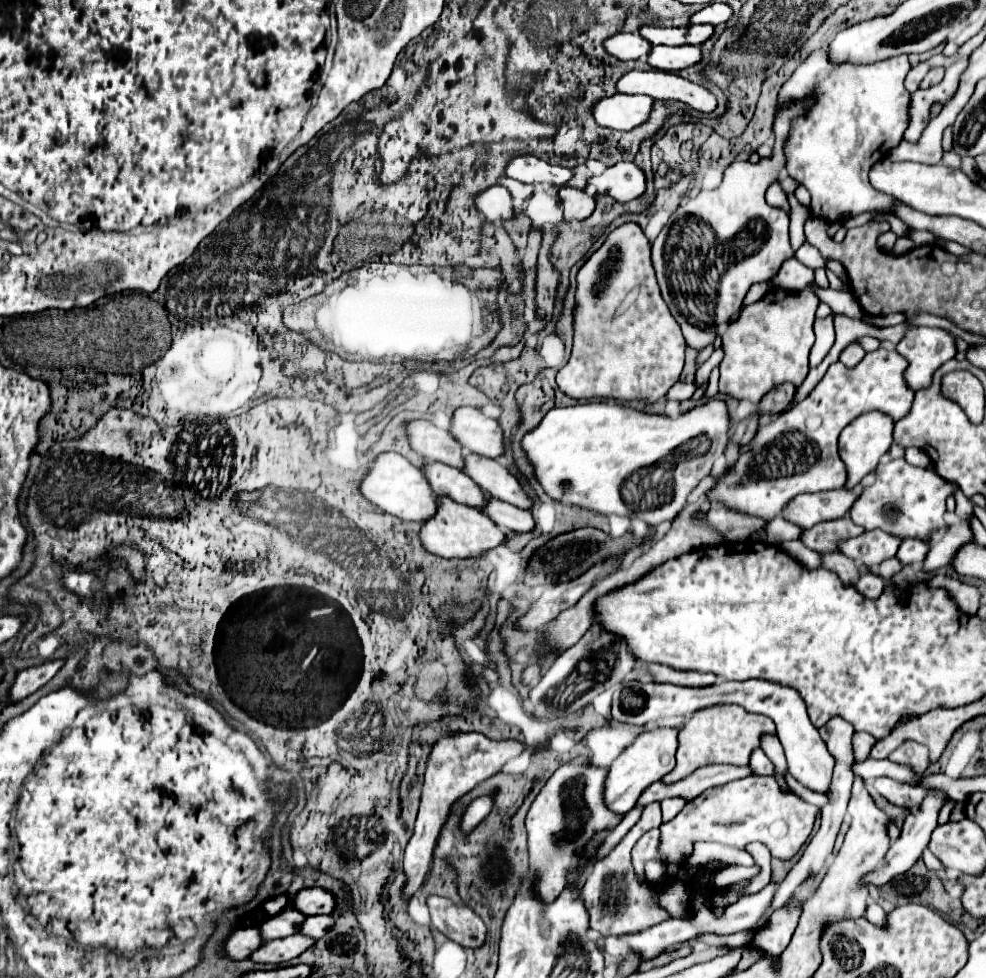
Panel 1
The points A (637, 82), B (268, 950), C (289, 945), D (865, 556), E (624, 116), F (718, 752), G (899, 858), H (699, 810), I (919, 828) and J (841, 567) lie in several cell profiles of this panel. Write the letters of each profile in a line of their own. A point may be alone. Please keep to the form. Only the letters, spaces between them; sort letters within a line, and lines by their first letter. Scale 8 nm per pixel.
A
B C
D
E
F
G I
H
J

